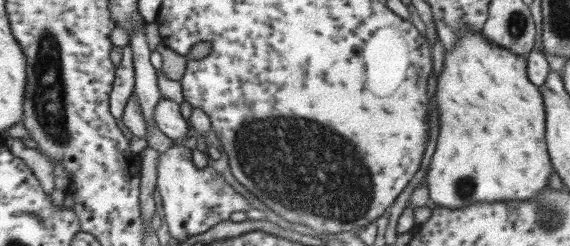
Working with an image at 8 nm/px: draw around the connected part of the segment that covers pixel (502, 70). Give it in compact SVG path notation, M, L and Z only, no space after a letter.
M461 29L459 32L459 41L451 51L445 51L443 69L437 76L435 95L441 111L441 131L437 153L427 173L430 198L437 206L447 209L461 209L479 201L529 201L549 185L554 168L545 139L543 96L527 76L525 56L489 43L481 31Z

